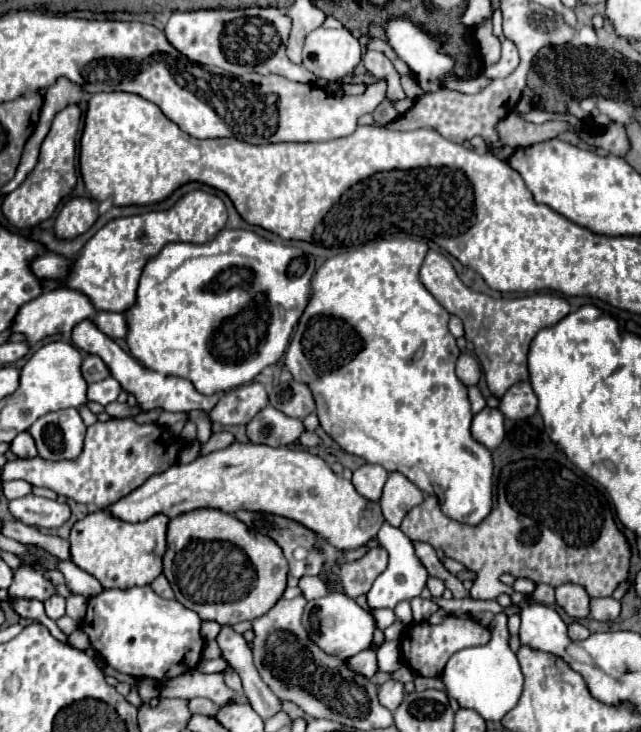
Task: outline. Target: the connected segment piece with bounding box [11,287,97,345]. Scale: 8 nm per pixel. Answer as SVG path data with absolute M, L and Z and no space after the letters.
M57 287L53 291L45 291L41 293L37 299L25 303L19 313L17 319L13 323L13 331L15 333L23 333L27 337L27 341L31 345L35 345L37 341L41 341L43 337L49 335L59 335L59 333L69 333L77 323L81 323L83 319L91 319L95 315L95 307L89 301L87 295L83 295L81 291L73 291L69 287Z

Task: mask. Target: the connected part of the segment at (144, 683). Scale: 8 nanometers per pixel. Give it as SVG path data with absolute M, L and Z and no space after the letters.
M141 679L141 685L139 685L139 695L145 699L145 703L151 701L151 697L157 697L159 695L159 685L153 683L151 679Z

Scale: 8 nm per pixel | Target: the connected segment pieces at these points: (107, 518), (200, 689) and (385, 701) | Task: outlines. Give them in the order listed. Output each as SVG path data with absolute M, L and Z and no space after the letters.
M105 509L89 513L85 519L77 521L71 529L71 561L83 571L99 579L105 589L129 589L135 585L149 585L161 575L161 559L165 555L165 533L167 515L155 515L141 523L127 523L113 517Z
M197 669L165 683L163 693L169 695L169 697L181 697L181 699L207 697L217 707L229 705L229 703L249 703L245 693L233 691L223 683L223 675L219 675L219 673L203 675Z
M391 679L391 681L387 681L379 687L379 701L389 711L395 711L401 705L403 697L405 697L405 687L403 687L401 681Z

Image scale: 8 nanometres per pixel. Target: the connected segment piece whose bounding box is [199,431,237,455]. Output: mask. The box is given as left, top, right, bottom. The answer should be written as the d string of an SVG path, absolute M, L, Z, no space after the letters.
M221 431L221 433L213 433L211 439L207 443L201 443L199 447L199 455L207 455L207 453L213 453L213 451L219 451L219 449L225 449L229 445L233 445L237 439L233 433L229 431Z

